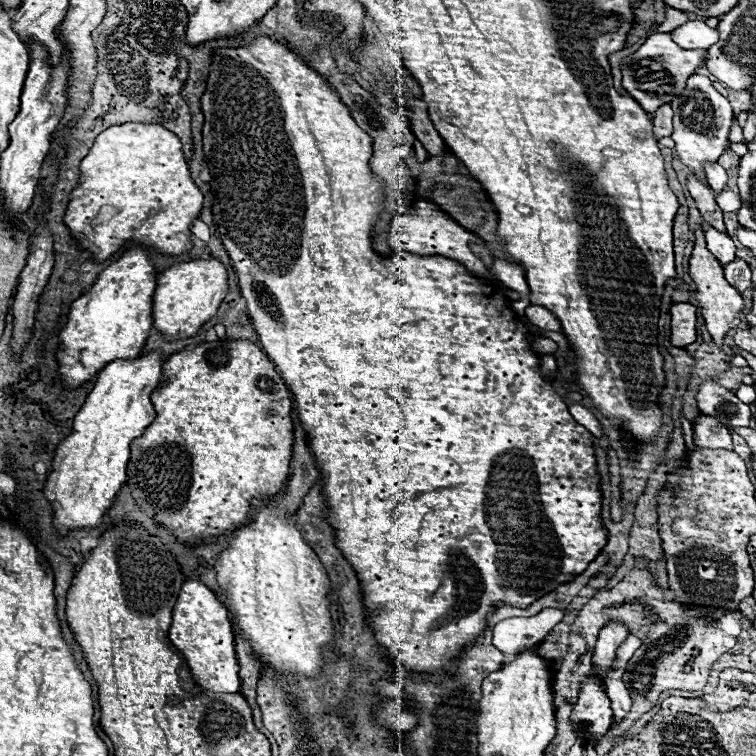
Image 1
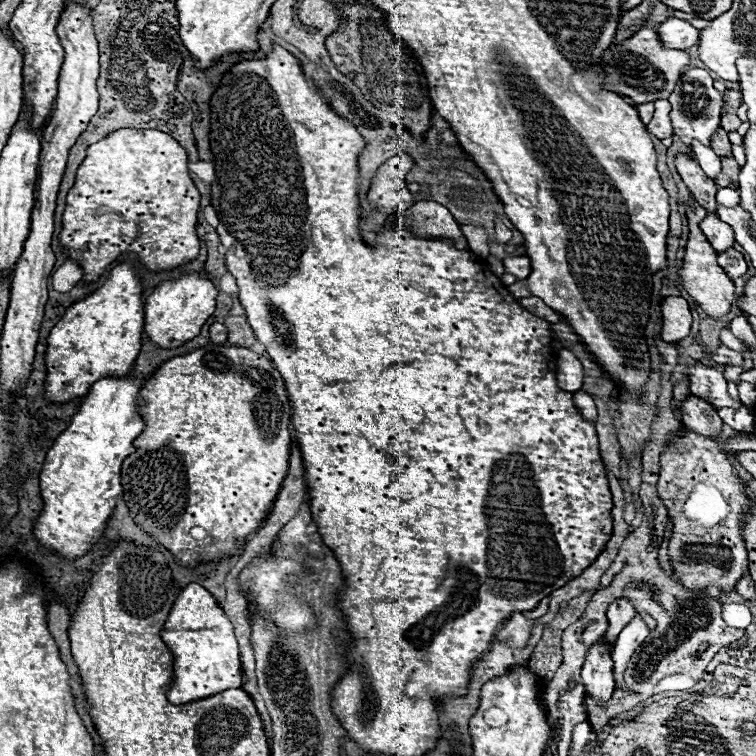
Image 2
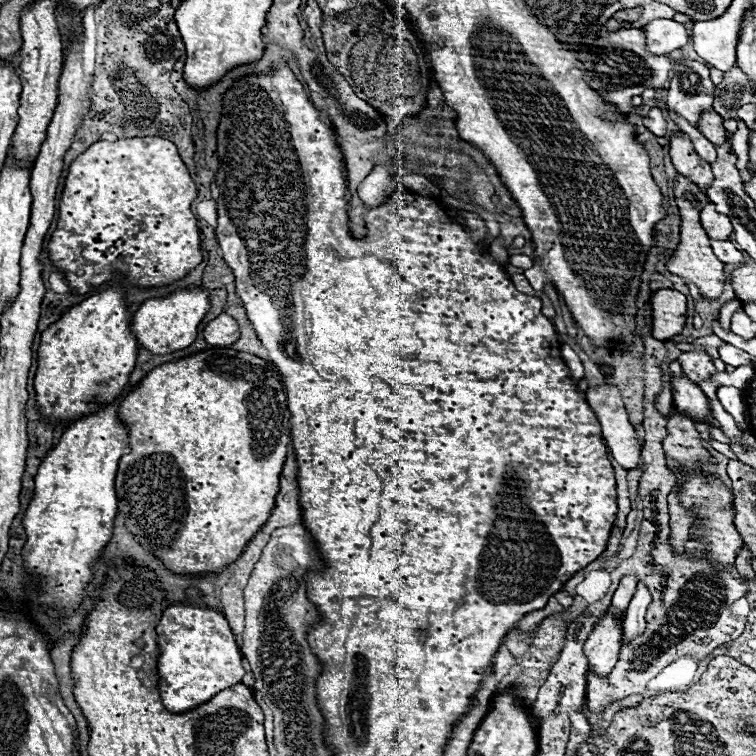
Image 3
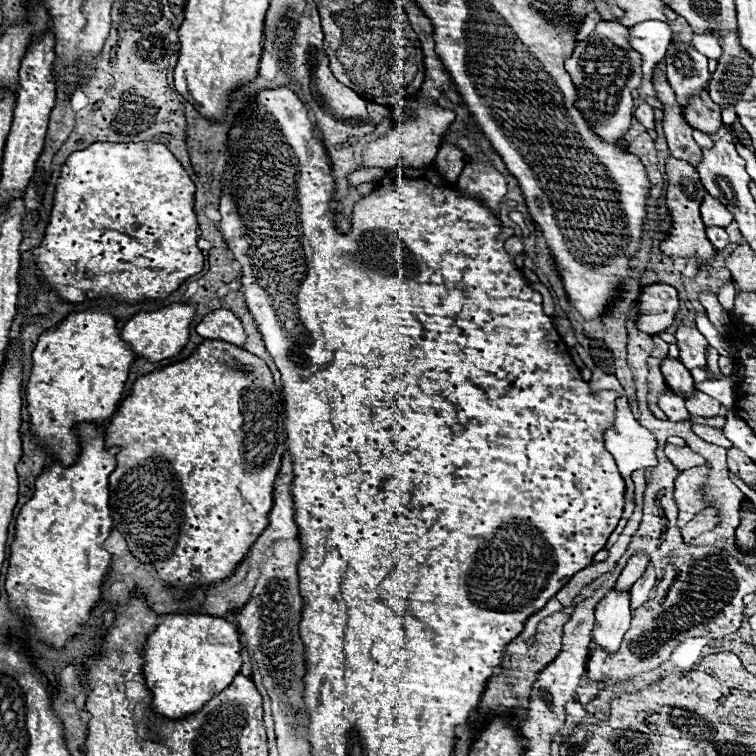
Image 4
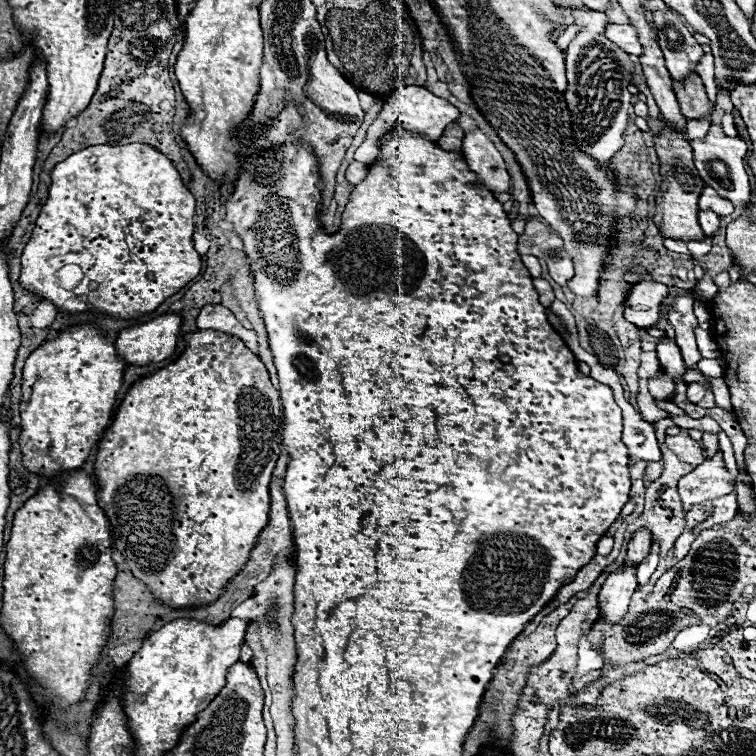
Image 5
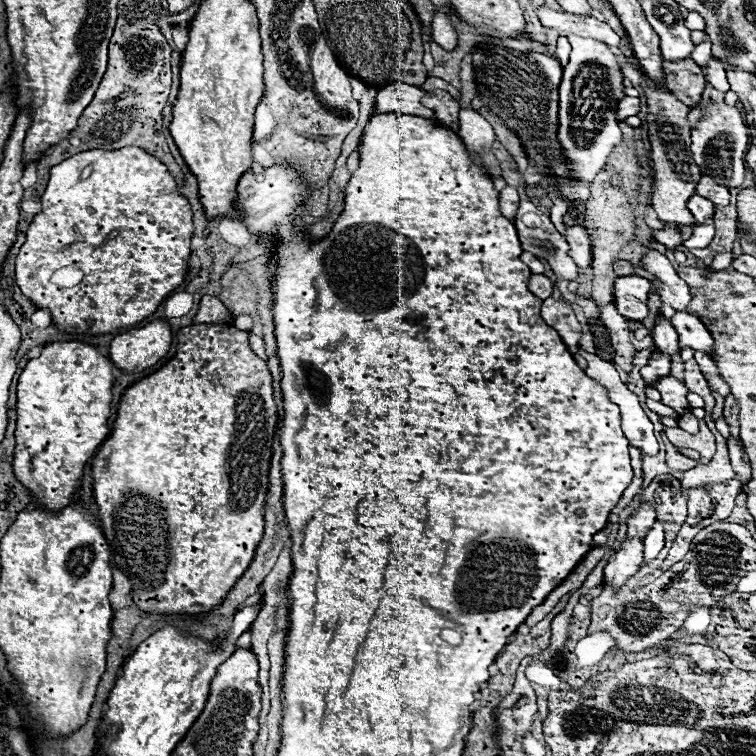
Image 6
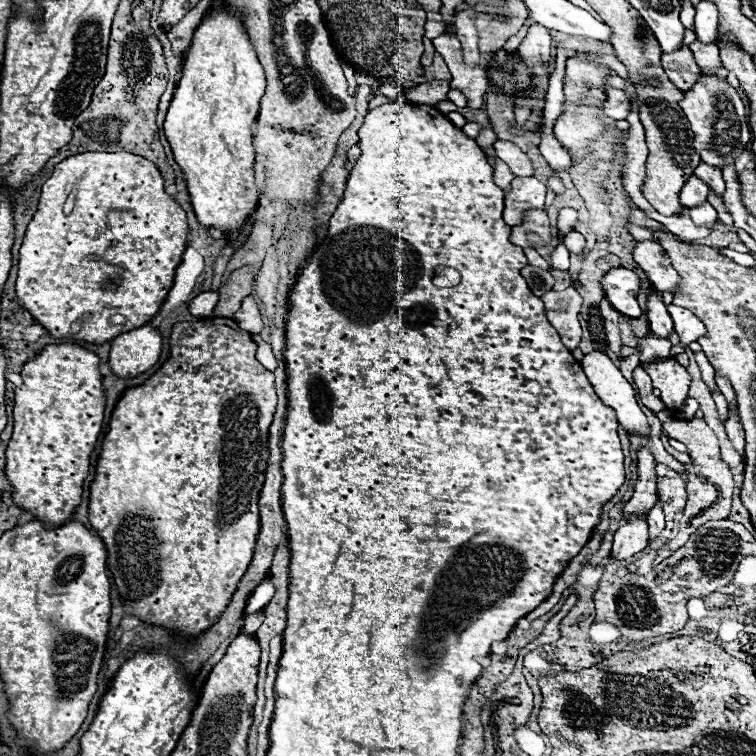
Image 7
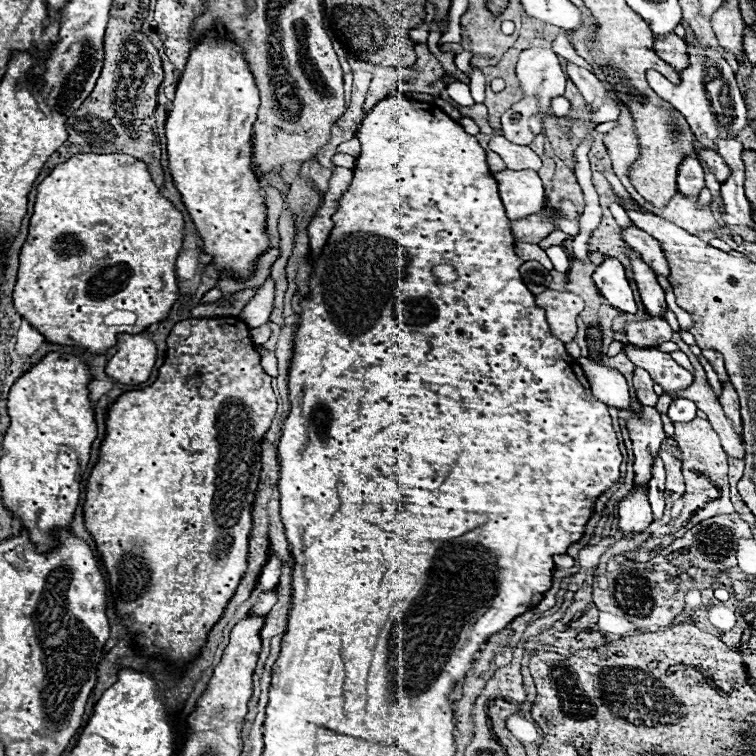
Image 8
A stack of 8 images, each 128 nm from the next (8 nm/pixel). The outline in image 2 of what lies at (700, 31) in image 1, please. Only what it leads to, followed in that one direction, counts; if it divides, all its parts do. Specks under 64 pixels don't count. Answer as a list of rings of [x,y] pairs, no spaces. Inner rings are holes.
[[[668,18],[658,26],[660,40],[664,42],[666,48],[680,48],[688,50],[696,46],[700,40],[700,30],[694,28],[690,22],[680,20],[680,18]]]

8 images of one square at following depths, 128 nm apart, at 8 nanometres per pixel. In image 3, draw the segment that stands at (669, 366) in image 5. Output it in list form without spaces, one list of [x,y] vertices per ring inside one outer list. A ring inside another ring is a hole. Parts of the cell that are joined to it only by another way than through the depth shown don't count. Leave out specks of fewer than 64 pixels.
[[[686,376],[672,378],[672,394],[674,394],[674,406],[676,406],[676,410],[684,412],[686,416],[694,418],[696,422],[704,422],[710,416],[708,398]]]

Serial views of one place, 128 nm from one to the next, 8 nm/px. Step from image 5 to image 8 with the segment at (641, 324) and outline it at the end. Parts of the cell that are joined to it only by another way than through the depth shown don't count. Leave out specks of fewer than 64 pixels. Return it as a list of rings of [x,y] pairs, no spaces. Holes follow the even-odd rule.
[[[606,258],[596,268],[596,272],[592,274],[592,278],[596,282],[596,288],[608,300],[610,306],[618,308],[620,312],[636,314],[638,306],[634,302],[634,292],[630,288],[628,278],[626,278],[624,266],[616,258]]]

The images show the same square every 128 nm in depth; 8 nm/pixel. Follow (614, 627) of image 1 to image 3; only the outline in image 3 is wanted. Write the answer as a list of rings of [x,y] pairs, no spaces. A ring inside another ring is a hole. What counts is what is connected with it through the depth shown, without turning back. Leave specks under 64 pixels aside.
[[[624,576],[624,578],[620,580],[618,590],[614,592],[612,608],[620,610],[620,612],[624,614],[624,612],[628,610],[628,604],[630,604],[630,600],[632,600],[634,592],[636,592],[636,578],[634,578],[634,576]]]

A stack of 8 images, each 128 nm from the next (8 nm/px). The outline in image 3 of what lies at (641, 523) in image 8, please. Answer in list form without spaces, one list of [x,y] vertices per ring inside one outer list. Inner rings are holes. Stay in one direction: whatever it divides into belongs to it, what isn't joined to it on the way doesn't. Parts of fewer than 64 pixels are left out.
[[[608,608],[608,612],[600,618],[600,622],[594,626],[592,634],[584,644],[588,666],[596,676],[604,678],[616,666],[618,652],[620,652],[620,638],[622,638],[620,612]]]

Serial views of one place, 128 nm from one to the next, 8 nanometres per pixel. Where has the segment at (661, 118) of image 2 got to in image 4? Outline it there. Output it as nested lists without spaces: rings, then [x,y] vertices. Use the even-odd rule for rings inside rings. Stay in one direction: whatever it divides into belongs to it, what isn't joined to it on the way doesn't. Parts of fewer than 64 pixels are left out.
[[[648,104],[638,106],[636,112],[634,112],[634,116],[638,118],[638,122],[640,122],[642,126],[646,126],[646,128],[650,128],[650,130],[656,128],[656,126],[654,126],[654,108],[652,108],[652,106],[648,106]]]

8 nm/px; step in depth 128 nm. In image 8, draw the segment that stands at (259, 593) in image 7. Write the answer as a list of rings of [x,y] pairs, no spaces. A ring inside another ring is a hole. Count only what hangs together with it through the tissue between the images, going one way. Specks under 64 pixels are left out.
[[[270,556],[268,564],[262,568],[262,574],[260,574],[260,580],[258,580],[258,586],[262,588],[262,592],[270,592],[270,590],[276,588],[278,578],[280,578],[280,568],[282,568],[280,558]]]

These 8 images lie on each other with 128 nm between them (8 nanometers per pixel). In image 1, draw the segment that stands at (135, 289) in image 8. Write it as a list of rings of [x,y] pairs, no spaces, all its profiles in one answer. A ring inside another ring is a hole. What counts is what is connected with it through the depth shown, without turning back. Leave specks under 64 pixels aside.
[[[126,122],[110,126],[98,134],[94,146],[80,164],[80,182],[78,188],[72,190],[64,222],[74,238],[80,238],[78,234],[86,236],[86,240],[82,240],[80,244],[98,262],[110,258],[126,240],[154,246],[160,254],[184,254],[192,248],[190,226],[202,210],[202,198],[204,196],[200,188],[194,184],[190,176],[180,138],[160,124]],[[106,206],[114,210],[114,216],[94,224],[94,220]]]

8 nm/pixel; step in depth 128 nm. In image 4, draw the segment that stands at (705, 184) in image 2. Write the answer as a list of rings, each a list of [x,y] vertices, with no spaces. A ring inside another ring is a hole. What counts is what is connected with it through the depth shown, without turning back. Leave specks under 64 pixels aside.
[[[654,68],[654,88],[656,88],[656,98],[662,100],[664,104],[664,134],[668,140],[668,148],[672,156],[678,160],[684,160],[696,168],[702,160],[702,150],[700,146],[692,140],[692,128],[686,124],[682,116],[682,108],[676,102],[676,96],[670,88],[670,84],[660,78],[660,70]]]

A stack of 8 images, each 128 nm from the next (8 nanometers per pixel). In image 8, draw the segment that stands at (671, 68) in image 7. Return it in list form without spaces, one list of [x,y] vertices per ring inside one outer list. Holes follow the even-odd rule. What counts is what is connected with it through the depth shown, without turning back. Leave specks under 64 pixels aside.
[[[670,34],[666,36],[664,40],[658,40],[654,42],[654,50],[656,54],[666,60],[678,74],[688,66],[688,44],[678,38],[676,34]]]

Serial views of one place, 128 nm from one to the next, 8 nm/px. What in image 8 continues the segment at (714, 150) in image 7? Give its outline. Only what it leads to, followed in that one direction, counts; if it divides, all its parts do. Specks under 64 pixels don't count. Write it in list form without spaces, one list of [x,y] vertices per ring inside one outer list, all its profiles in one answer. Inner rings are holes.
[[[694,42],[692,46],[688,46],[688,56],[690,56],[690,64],[688,68],[680,74],[682,82],[678,86],[674,86],[663,75],[655,70],[649,70],[646,73],[646,79],[649,86],[664,100],[668,100],[678,112],[682,112],[694,132],[694,136],[700,142],[700,148],[708,148],[708,150],[718,150],[716,148],[716,140],[718,138],[728,138],[728,136],[738,136],[742,132],[742,128],[746,126],[746,104],[740,96],[736,78],[730,70],[730,66],[726,64],[726,60],[720,56],[720,52],[708,48],[704,50],[698,42]],[[720,80],[722,88],[716,92],[714,88],[706,88],[708,82]]]

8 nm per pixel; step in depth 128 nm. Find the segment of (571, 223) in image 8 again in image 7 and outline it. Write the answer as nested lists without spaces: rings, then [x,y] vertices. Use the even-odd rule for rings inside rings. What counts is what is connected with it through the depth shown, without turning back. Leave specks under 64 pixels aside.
[[[572,230],[572,232],[568,232],[568,234],[566,234],[566,238],[564,238],[564,246],[568,248],[568,252],[570,252],[570,254],[580,256],[580,254],[584,252],[584,248],[586,248],[586,242],[584,242],[584,236],[582,236],[580,232]]]

